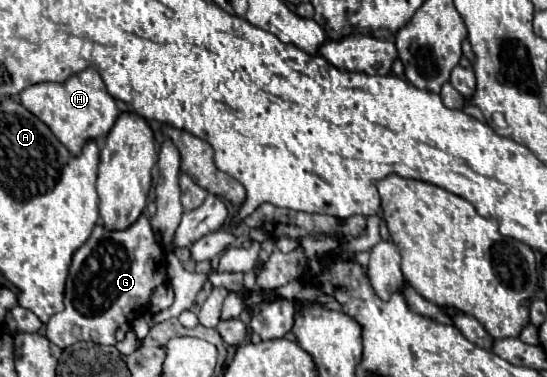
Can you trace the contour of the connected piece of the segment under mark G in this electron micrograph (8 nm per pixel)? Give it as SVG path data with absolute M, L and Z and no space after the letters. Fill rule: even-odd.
M144 213L122 231L96 223L86 245L74 251L64 291L66 309L48 321L46 337L60 349L78 341L116 345L116 329L140 317L152 291L162 283L166 283L166 251L158 245Z

